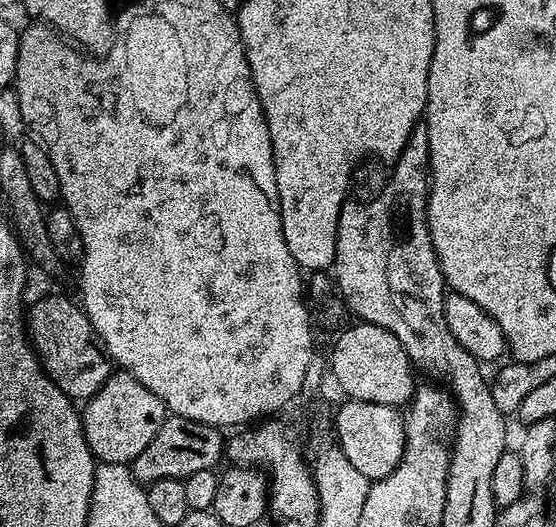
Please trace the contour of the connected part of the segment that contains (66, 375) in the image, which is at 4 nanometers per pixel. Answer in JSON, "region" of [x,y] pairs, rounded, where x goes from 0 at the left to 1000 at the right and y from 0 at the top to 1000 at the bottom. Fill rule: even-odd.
{"region":[[[85,560],[79,567],[67,569],[58,583],[54,577],[45,590],[45,626],[56,657],[63,662],[70,691],[85,706],[85,713],[99,725],[103,738],[110,738],[131,761],[155,761],[167,755],[174,738],[182,738],[182,731],[189,731],[192,717],[203,710],[203,689],[185,664],[178,634],[167,624],[147,581],[129,567],[119,567],[113,560]]]}

